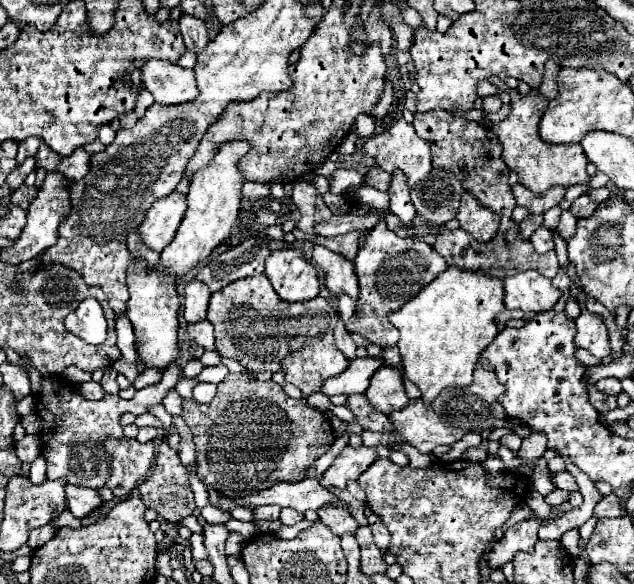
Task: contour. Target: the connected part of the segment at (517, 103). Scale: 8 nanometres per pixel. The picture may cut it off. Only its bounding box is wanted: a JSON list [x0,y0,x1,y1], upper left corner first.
[490,90,588,194]

